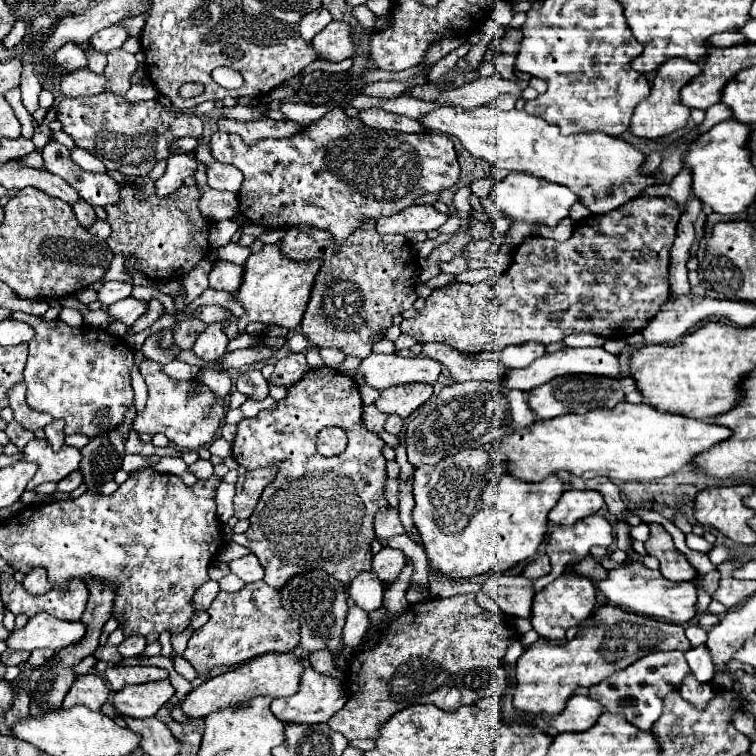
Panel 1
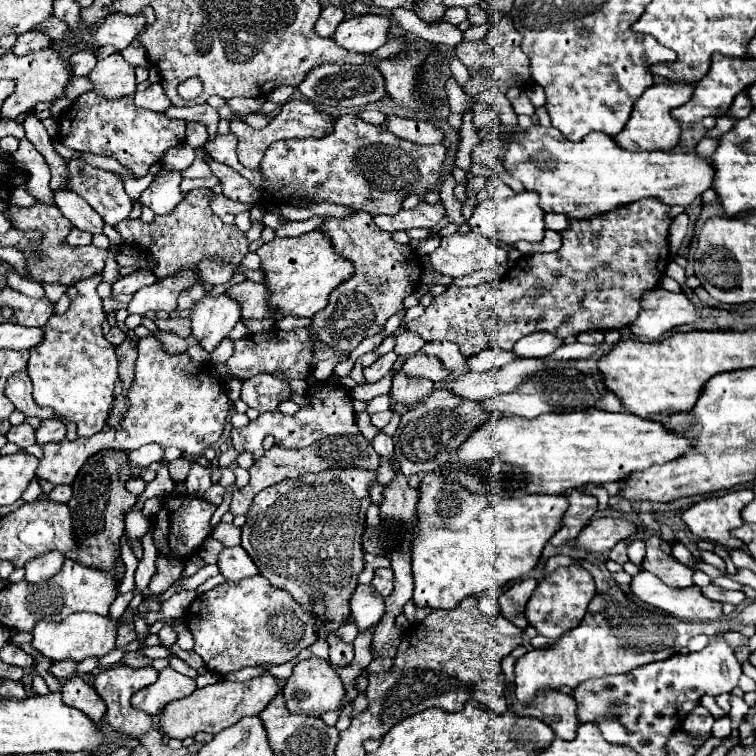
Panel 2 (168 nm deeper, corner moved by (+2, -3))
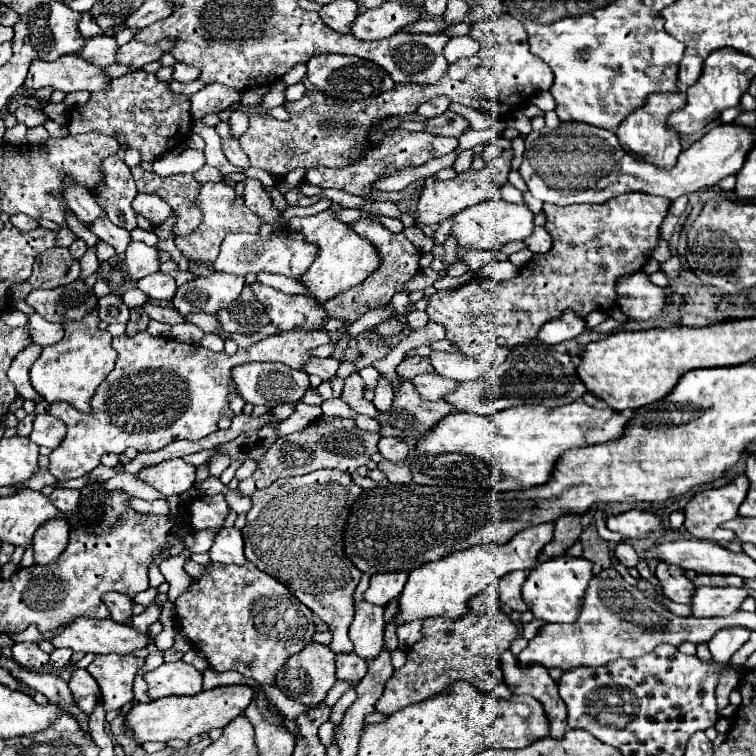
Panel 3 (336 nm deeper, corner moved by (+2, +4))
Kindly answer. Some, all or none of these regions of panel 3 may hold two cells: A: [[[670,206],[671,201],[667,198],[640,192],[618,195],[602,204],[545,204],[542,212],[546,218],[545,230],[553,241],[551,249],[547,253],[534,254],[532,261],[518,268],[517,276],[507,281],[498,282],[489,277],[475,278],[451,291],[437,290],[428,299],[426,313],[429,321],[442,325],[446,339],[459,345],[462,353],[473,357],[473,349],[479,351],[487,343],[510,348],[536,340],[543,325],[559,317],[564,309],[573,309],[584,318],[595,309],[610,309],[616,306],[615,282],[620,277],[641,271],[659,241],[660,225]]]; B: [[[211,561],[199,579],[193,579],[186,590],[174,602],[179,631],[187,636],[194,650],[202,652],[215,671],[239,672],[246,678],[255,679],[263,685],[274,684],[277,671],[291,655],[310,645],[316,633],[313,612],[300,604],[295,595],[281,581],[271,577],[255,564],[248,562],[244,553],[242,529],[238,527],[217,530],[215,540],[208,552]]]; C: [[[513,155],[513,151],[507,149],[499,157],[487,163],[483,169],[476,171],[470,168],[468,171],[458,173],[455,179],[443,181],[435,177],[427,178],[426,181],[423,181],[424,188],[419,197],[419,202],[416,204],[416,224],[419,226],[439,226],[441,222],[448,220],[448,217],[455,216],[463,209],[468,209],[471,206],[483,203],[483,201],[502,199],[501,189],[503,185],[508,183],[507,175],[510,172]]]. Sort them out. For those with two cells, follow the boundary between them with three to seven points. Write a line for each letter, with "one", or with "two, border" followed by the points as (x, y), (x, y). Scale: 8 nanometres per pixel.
A: one
B: two, border (210, 562), (234, 564), (247, 562)
C: one

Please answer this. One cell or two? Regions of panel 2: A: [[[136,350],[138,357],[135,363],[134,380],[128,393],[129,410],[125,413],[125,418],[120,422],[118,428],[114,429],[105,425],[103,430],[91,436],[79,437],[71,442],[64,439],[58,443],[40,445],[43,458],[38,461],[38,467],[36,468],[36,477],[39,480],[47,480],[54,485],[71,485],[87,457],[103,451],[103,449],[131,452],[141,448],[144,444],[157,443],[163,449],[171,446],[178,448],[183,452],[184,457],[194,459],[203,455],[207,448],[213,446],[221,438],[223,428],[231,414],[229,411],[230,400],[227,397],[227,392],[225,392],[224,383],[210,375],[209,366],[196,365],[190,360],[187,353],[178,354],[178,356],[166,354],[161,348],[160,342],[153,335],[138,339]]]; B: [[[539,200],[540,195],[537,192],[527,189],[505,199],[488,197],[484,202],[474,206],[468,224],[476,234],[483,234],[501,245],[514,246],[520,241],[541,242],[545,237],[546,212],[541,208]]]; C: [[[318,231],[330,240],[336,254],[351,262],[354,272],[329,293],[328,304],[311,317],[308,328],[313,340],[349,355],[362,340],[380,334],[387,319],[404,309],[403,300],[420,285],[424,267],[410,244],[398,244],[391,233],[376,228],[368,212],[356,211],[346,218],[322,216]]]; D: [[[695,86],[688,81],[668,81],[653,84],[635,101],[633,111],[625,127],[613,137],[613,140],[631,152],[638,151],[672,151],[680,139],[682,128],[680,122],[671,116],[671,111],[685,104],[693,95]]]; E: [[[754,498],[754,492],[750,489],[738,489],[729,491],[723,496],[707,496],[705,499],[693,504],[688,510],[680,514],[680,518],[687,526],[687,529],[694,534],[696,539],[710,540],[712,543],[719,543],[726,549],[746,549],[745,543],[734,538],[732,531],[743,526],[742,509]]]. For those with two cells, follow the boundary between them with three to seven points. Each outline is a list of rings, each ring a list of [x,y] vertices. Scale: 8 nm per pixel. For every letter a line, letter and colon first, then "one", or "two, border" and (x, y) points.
A: one
B: one
C: one
D: one
E: one

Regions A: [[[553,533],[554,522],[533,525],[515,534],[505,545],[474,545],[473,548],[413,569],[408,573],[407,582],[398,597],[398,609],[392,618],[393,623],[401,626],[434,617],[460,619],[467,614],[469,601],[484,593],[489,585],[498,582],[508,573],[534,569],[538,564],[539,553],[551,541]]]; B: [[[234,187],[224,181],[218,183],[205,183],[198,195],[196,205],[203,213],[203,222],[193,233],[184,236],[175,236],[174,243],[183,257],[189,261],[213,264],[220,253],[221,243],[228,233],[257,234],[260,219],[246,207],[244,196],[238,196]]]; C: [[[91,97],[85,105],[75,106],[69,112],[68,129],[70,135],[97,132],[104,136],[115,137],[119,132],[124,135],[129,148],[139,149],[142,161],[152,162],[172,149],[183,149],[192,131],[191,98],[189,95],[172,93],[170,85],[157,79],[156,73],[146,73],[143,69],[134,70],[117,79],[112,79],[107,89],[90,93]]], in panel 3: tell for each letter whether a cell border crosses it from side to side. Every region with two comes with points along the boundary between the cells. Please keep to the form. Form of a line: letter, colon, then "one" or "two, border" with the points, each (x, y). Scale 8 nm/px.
A: one
B: one
C: one

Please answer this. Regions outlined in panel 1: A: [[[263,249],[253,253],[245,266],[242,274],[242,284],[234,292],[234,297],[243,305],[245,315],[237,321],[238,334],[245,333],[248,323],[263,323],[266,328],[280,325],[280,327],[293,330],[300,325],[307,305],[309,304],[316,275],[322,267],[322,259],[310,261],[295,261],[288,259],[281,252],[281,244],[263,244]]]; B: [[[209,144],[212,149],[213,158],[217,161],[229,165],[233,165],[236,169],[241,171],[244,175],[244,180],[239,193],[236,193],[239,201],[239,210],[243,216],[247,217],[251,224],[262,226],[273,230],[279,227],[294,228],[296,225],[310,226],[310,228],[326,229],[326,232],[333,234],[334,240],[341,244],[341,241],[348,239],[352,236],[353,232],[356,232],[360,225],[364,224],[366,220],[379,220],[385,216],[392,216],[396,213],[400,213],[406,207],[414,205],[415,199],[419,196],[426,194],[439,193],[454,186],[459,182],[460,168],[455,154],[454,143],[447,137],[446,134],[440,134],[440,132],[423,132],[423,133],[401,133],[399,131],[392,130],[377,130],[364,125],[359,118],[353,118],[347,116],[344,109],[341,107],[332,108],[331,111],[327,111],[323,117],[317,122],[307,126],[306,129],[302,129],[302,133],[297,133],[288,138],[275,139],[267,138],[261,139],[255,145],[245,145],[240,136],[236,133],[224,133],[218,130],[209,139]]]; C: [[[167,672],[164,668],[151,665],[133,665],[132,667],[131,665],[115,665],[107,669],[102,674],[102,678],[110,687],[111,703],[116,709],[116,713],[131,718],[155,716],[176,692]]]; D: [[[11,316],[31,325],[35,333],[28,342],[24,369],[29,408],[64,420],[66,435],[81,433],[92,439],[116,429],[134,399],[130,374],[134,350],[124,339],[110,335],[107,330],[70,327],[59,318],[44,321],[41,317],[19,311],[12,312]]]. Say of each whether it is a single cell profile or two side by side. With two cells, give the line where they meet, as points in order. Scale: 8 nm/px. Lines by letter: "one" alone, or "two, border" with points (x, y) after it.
A: one
B: one
C: two, border (167, 678), (128, 684), (111, 693)
D: one

